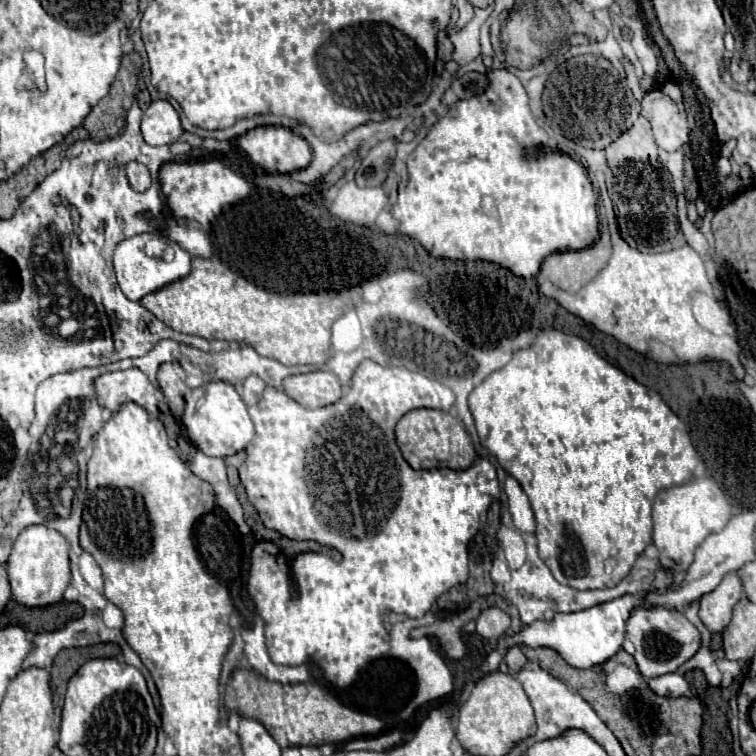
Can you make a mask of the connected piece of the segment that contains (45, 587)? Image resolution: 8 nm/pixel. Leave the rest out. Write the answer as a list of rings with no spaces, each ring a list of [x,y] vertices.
[[[44,524],[28,526],[26,530],[22,530],[10,554],[10,560],[6,564],[8,582],[12,586],[12,600],[30,608],[60,602],[72,578],[68,552],[70,552],[70,546],[66,538]]]

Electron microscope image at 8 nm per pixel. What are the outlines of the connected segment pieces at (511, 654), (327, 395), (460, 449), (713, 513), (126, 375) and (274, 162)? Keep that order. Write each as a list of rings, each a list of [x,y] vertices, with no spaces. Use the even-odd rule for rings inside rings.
[[[518,646],[508,648],[504,660],[506,660],[506,664],[508,664],[508,668],[510,668],[512,672],[520,672],[520,670],[524,668],[524,664],[528,662],[528,658],[522,654],[522,650],[520,650]]]
[[[328,370],[288,376],[284,378],[282,388],[292,400],[296,400],[304,408],[322,408],[338,402],[342,396],[338,376]]]
[[[418,408],[418,410],[404,414],[396,426],[396,440],[402,450],[404,460],[414,470],[432,470],[432,468],[466,470],[468,466],[472,466],[476,458],[474,444],[470,436],[464,432],[460,420],[442,410]]]
[[[694,476],[690,482],[662,490],[654,500],[654,546],[658,548],[660,564],[672,572],[684,572],[692,564],[694,550],[706,536],[720,532],[730,518],[730,502],[714,478]]]
[[[138,368],[106,372],[94,380],[98,404],[110,412],[116,412],[124,402],[136,402],[150,414],[158,414],[158,398],[154,390],[156,388],[150,384],[148,376]]]
[[[258,126],[244,136],[238,136],[234,140],[234,150],[238,150],[242,158],[268,174],[290,174],[294,170],[302,170],[312,160],[312,150],[308,150],[308,142],[304,142],[304,138],[300,138],[298,134],[292,134],[292,130],[280,126]]]

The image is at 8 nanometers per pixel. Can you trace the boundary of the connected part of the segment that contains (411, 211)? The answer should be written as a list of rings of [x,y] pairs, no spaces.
[[[492,70],[492,72],[488,72],[488,76],[490,76],[492,88],[480,96],[470,98],[470,100],[456,102],[450,108],[450,112],[442,120],[438,120],[438,124],[434,124],[430,128],[426,138],[410,154],[410,158],[408,158],[408,184],[406,184],[406,190],[402,192],[402,196],[398,196],[396,204],[392,206],[392,216],[400,222],[400,232],[404,236],[410,236],[412,240],[420,242],[432,256],[450,258],[450,260],[464,260],[464,262],[488,260],[488,262],[496,262],[496,264],[512,270],[520,278],[532,278],[538,274],[540,264],[548,254],[558,252],[558,250],[582,250],[582,248],[588,248],[596,242],[596,238],[598,238],[598,212],[596,212],[598,198],[596,198],[594,188],[588,180],[586,168],[578,160],[558,151],[539,151],[534,154],[536,148],[544,148],[544,142],[548,142],[548,134],[534,120],[530,106],[528,106],[528,94],[526,94],[522,82],[514,74],[510,74],[508,70]]]

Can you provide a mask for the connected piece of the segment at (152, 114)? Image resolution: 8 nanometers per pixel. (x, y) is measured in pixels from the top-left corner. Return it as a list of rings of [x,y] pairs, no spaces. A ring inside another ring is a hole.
[[[156,100],[142,116],[142,136],[150,146],[164,146],[184,134],[178,112],[168,100]]]

